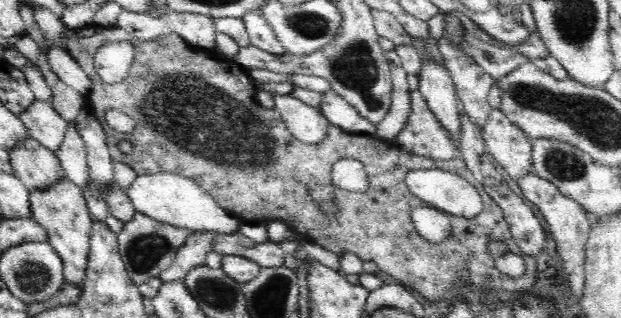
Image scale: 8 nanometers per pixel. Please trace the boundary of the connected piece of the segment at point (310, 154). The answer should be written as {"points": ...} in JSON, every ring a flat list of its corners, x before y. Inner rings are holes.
{"points":[[90,25,85,28,71,30,69,33,63,30,62,36,57,37,54,46,63,46,91,79,92,86,89,90,89,99,96,111,98,120,107,133,107,145,114,161,129,165,137,175,157,174,158,172,171,172,179,176,186,176,195,181,205,192,215,199,221,208,232,215,245,221,283,221,299,233,304,240,312,241,326,249,341,254,351,253,364,261,377,263,378,269,400,280,401,284,407,284,416,290,430,302,437,302,443,298,446,291,451,290,457,282,464,282,465,286,475,290,503,290,531,292,530,286,535,282,537,274,536,259,523,250,513,239,513,235,505,218,503,209,495,202,495,199,482,190,479,192,483,199,483,210,467,218,451,214,449,234,439,244,423,238,415,228,411,219,413,210,419,207,431,206,423,199,411,192,406,183,407,174,413,170,431,170,438,168,447,172,459,173,459,176,467,179,471,184,478,185,478,180,463,158,455,160,441,160,425,157,401,149,392,141,381,140,367,134,355,134,347,132,335,125,330,125,326,135,316,143,304,143,295,138,286,127,282,115,274,108,265,110,257,107,253,97,257,91,256,82,239,63,213,55,211,51,199,50,187,47,185,41,175,34,169,34,150,42,141,42,133,39,125,30,115,26,105,28],[129,40,135,48,135,57,128,75,121,83,106,83,97,73,94,67,94,57,101,46,111,42],[107,110,123,110,129,114,137,126,129,134,115,132,105,121],[119,142,130,142,130,153,123,153,119,149],[342,158,359,159,365,163,369,173,369,190,367,192,351,192,344,188,335,188,335,201,339,205,340,216,329,218,325,216,313,204,307,190,307,184,317,183,321,185,332,184,332,166],[491,240,501,241,508,246,509,252,519,255,525,263,526,272,513,278,503,274,497,266,495,259,488,251]]}

